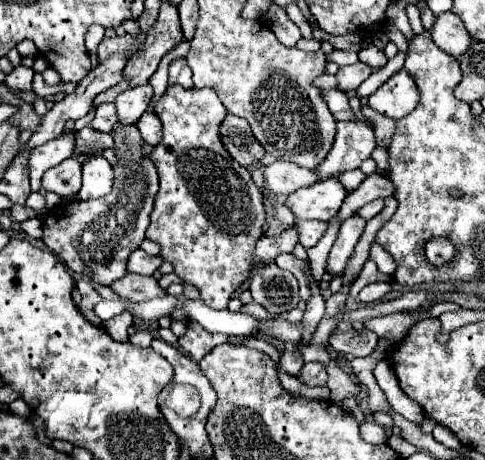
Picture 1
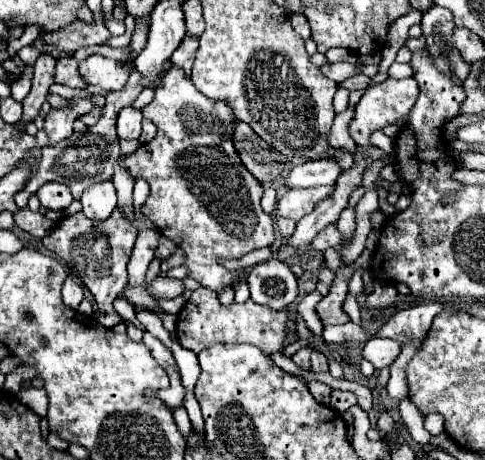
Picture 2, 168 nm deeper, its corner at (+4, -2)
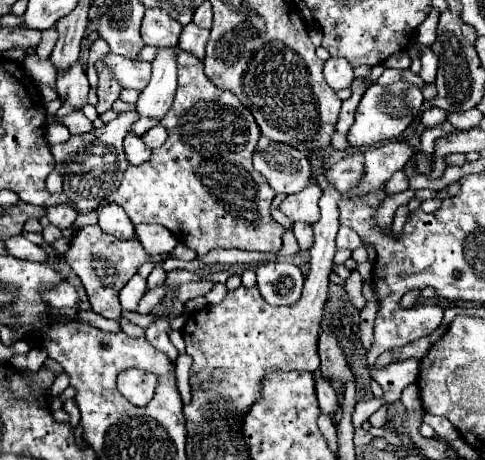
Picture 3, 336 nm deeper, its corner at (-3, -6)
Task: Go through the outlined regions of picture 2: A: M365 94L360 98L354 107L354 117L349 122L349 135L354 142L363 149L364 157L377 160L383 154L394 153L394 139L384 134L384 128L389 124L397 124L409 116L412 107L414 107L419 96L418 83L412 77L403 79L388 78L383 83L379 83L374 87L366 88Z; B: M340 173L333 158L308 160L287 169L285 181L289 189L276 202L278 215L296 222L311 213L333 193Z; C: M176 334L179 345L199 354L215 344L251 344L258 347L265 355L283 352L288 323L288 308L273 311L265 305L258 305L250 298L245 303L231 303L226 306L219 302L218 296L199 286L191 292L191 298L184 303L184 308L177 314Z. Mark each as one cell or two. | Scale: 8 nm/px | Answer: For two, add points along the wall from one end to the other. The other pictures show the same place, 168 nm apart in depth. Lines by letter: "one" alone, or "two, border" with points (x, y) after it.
A: two, border (382, 130), (380, 128), (376, 129), (368, 139), (383, 153)
B: two, border (333, 186), (329, 184), (289, 189)
C: one

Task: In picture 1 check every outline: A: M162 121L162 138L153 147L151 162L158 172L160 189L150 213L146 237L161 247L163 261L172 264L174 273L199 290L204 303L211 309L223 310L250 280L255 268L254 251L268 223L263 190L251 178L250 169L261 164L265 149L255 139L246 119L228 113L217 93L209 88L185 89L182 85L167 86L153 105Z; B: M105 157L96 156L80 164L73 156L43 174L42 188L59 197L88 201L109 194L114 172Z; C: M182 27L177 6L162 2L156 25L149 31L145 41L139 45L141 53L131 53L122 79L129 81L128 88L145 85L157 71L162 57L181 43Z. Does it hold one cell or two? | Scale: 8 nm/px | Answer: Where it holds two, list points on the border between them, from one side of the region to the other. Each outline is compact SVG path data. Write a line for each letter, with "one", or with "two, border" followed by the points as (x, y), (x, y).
A: two, border (228, 113), (219, 128), (220, 140), (230, 156), (249, 169)
B: two, border (82, 164), (81, 186), (76, 197)
C: one

